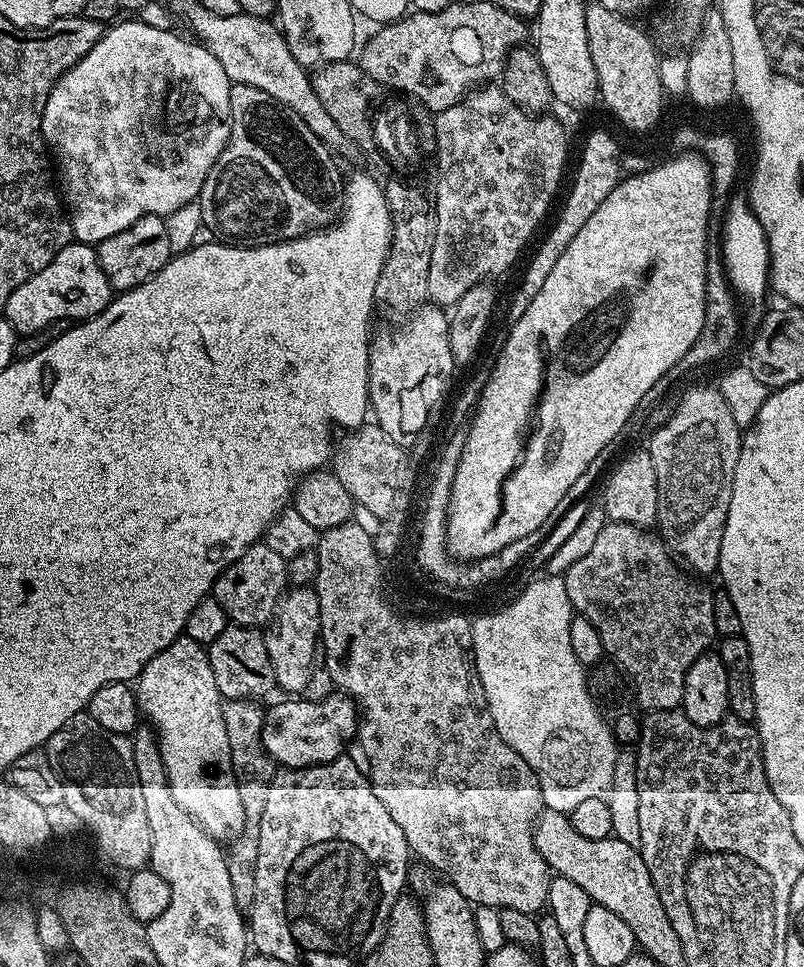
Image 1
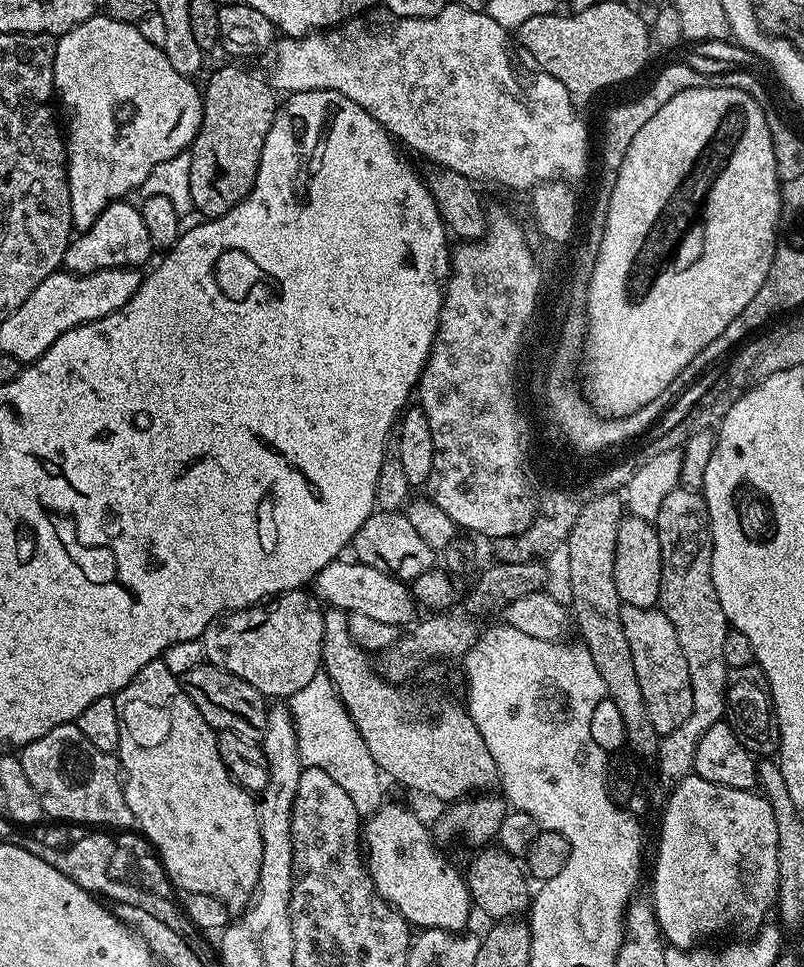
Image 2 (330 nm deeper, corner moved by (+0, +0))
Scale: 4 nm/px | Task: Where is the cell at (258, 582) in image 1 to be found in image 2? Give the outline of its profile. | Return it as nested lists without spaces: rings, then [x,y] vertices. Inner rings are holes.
[[[308,590],[282,592],[251,608],[229,610],[206,626],[204,659],[250,682],[265,698],[289,698],[321,671],[324,613],[321,601]]]

